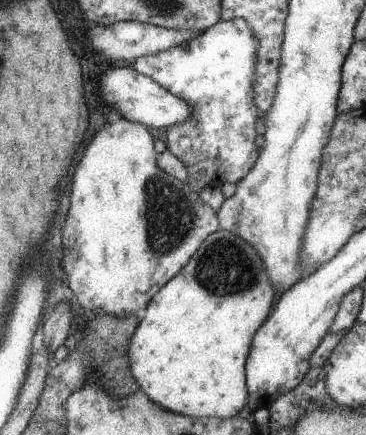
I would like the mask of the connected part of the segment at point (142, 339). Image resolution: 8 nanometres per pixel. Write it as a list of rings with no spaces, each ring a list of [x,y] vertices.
[[[226,229],[213,232],[202,242],[200,248],[196,250],[194,256],[188,261],[188,264],[174,278],[171,278],[164,286],[161,286],[160,290],[156,291],[148,306],[141,312],[141,321],[138,323],[129,342],[129,363],[131,373],[139,384],[139,391],[145,392],[149,396],[149,399],[158,406],[170,412],[192,418],[218,417],[219,419],[229,419],[247,414],[249,400],[245,381],[245,364],[254,333],[270,316],[277,298],[273,282],[268,282],[268,274],[264,270],[264,264],[260,262],[256,250],[252,250],[252,248],[253,246],[249,242],[244,241],[243,238],[232,234]]]

